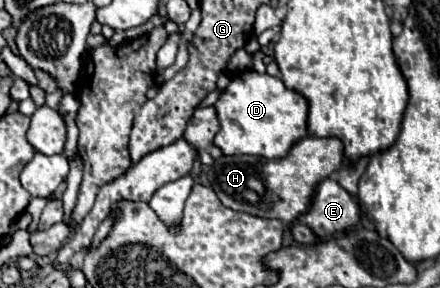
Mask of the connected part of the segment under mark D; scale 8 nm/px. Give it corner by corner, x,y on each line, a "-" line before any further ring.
244,71
232,77
228,89
216,101
216,111
220,119
220,131
214,137
214,145
224,151
224,155
252,155
263,159
278,159
285,157
290,151
290,143
294,139
304,139
308,135
308,101
302,93
288,89
282,79
260,75
256,71

